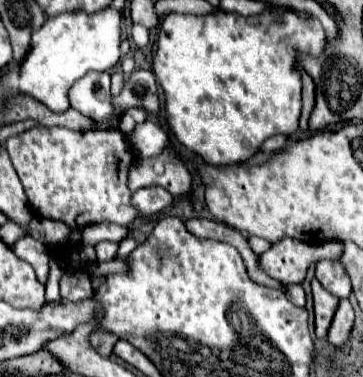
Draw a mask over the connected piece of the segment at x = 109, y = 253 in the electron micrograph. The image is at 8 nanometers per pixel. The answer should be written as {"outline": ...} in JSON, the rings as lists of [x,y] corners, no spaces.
{"outline":[[[99,242],[95,246],[95,252],[97,252],[97,260],[99,262],[113,260],[117,256],[117,250],[119,250],[119,244],[115,244],[115,242]]]}

